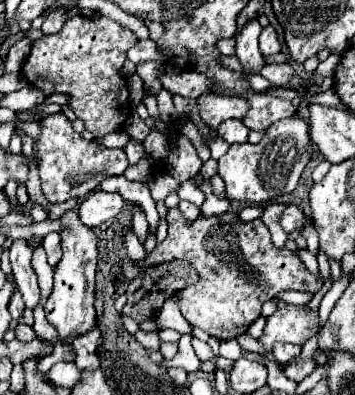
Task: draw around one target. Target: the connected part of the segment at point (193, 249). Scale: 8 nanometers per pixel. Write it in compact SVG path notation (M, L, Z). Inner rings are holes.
M170 209L168 237L138 265L158 265L172 259L186 259L198 271L198 281L178 293L182 299L182 315L190 325L204 329L220 341L244 335L260 317L262 305L278 293L288 289L316 293L320 289L320 281L306 269L296 253L290 249L280 251L272 245L270 231L260 219L240 223L234 213L198 217L194 223L188 223L178 209Z

